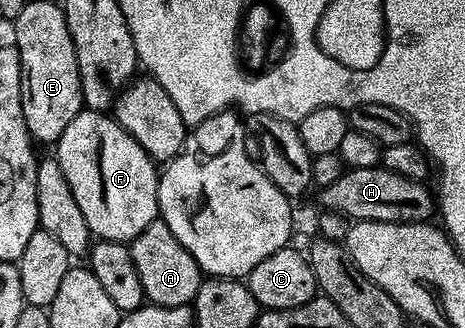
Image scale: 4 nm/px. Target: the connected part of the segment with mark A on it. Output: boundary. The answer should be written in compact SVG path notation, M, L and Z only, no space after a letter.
M160 218L149 222L141 234L130 241L133 266L137 266L137 278L141 278L144 297L152 304L159 304L162 308L182 308L190 305L195 299L200 284L205 276L200 272L193 254L173 238L173 230Z

